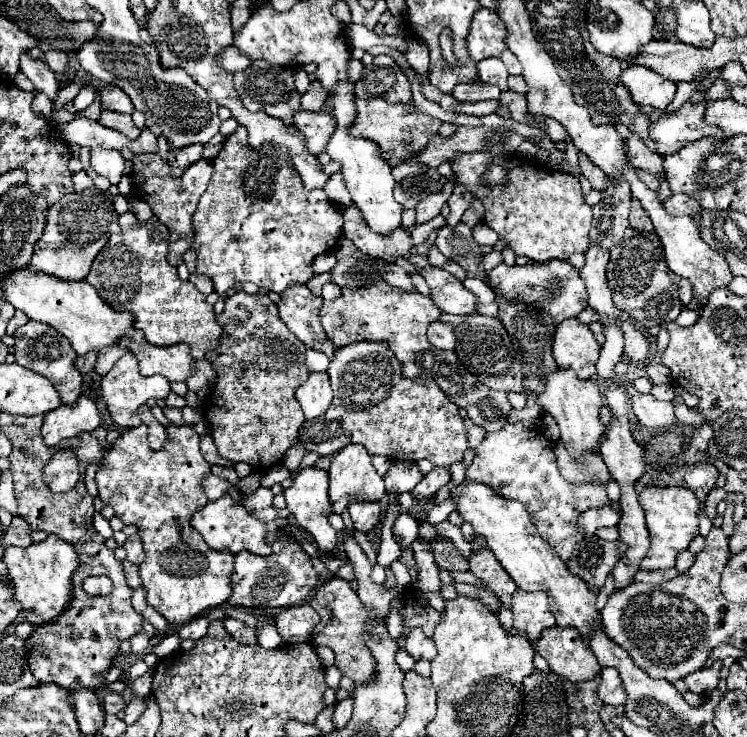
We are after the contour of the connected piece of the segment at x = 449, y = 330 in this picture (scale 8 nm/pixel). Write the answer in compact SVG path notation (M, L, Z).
M433 322L429 326L429 342L433 348L439 348L439 350L453 350L455 346L455 334L453 334L453 326L451 324L443 324L443 322Z

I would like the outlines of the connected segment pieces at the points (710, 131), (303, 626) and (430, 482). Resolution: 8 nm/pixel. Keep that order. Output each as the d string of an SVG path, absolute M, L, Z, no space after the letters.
M697 90L677 112L663 114L657 122L651 122L649 136L657 144L661 156L675 154L689 142L705 136L715 136L719 140L727 138L719 126L705 122L707 102L707 90Z
M309 604L291 606L275 616L275 628L287 644L307 642L317 624L319 624L319 614Z
M433 468L433 470L431 470L429 474L425 474L425 476L419 480L419 484L411 490L411 496L413 496L417 502L425 504L425 502L429 502L429 500L435 496L435 492L437 492L439 488L443 488L443 486L449 482L449 478L451 478L449 468Z

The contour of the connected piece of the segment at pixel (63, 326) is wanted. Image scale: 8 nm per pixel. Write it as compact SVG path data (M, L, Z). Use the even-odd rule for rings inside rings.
M25 268L11 272L9 278L5 278L3 298L7 298L7 302L17 310L25 312L31 320L45 322L61 332L71 342L77 356L83 356L87 352L103 354L107 348L115 346L129 330L135 328L135 318L129 312L117 312L107 306L97 296L95 288L85 280L63 282L59 278L51 278L47 274L39 274L37 270Z

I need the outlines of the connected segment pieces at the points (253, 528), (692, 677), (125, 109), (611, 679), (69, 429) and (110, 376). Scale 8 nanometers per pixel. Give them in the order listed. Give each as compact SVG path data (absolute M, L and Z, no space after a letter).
M229 494L215 500L215 502L209 502L203 510L195 512L193 518L191 518L191 526L203 536L203 540L209 544L209 548L229 550L233 554L237 554L241 550L247 550L247 552L253 552L253 554L259 554L259 556L273 554L265 536L271 534L271 532L281 530L285 524L287 524L287 520L273 520L273 522L257 520L251 512L247 512L241 504L237 504Z
M719 660L719 662L715 662L715 666L711 666L711 668L697 670L695 674L689 674L689 676L685 678L685 684L689 686L691 692L701 694L701 696L707 696L707 694L711 694L711 692L717 688L717 684L719 684L721 666L723 666L723 664L721 664L721 660Z
M105 86L99 90L101 94L101 106L113 112L121 112L121 114L133 114L133 106L131 100L127 98L127 94L119 88L119 86Z
M603 668L601 670L601 684L599 684L597 694L605 704L611 704L611 706L621 706L627 702L623 682L621 682L619 672L615 668Z
M79 396L73 406L63 404L45 416L41 436L47 446L57 446L61 440L73 438L79 432L95 430L99 424L101 416L97 404L87 396Z
M127 352L123 358L119 358L115 362L115 366L101 380L101 394L107 402L107 408L113 416L113 420L123 428L137 428L141 424L139 406L145 404L149 398L163 398L165 400L169 396L169 392L171 392L171 384L167 378L163 378L163 376L141 376L139 374L137 358L131 352Z

